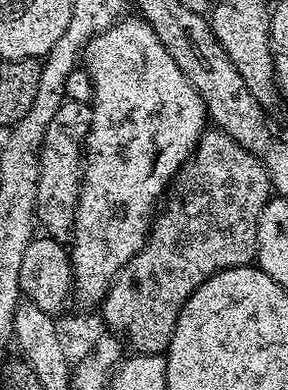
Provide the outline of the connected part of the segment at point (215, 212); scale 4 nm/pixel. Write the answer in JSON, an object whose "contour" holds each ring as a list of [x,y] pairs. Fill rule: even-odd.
{"contour":[[[203,135],[193,157],[186,161],[176,177],[178,209],[174,216],[163,211],[155,219],[146,237],[146,245],[114,275],[100,305],[101,323],[129,347],[131,344],[135,353],[144,356],[165,353],[172,342],[176,318],[184,302],[192,298],[192,294],[205,280],[217,272],[249,265],[258,255],[260,214],[272,198],[270,176],[265,168],[255,166],[249,159],[238,160],[231,168],[218,168],[218,140],[210,135]]]}

